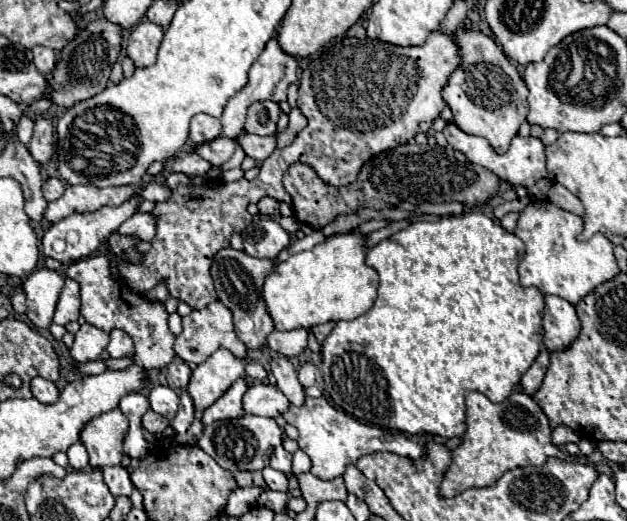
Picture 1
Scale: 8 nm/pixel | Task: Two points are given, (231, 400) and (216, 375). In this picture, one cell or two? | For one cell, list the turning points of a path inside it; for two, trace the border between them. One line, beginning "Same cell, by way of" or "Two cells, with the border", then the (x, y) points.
Two cells, with the border (199, 415), (203, 413), (205, 408), (209, 408), (211, 404), (214, 404), (225, 394), (233, 385), (233, 382), (247, 379)

